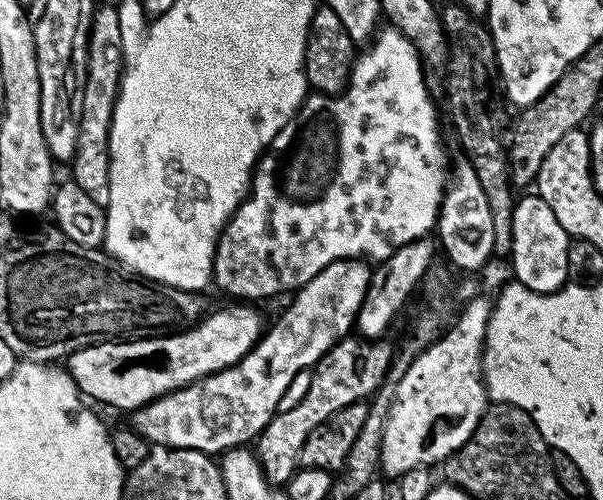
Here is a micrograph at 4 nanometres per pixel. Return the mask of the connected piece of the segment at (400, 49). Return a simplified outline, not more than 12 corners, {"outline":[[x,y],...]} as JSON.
{"outline":[[380,28],[255,166],[213,285],[251,303],[436,228],[441,113]]}

